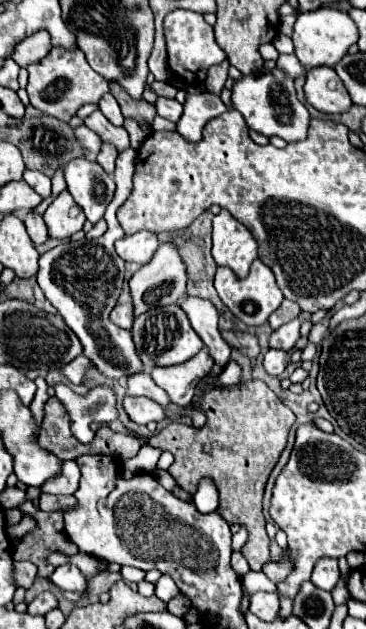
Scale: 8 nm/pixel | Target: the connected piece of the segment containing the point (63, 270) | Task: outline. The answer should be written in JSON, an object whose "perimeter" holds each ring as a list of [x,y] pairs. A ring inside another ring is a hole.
{"perimeter":[[[125,149],[117,157],[117,169],[115,169],[117,191],[105,211],[105,217],[109,223],[105,235],[101,235],[99,239],[63,241],[61,245],[41,255],[39,273],[37,273],[37,283],[43,289],[47,301],[59,311],[65,323],[77,333],[83,345],[83,353],[93,361],[93,365],[103,375],[113,379],[125,379],[131,373],[143,371],[143,363],[135,355],[135,347],[133,347],[133,339],[129,337],[129,331],[109,321],[109,313],[115,307],[117,297],[121,295],[121,287],[125,279],[125,261],[121,261],[121,257],[117,257],[117,251],[115,251],[115,241],[123,237],[123,229],[115,213],[131,193],[135,155],[137,153],[133,149]]]}

